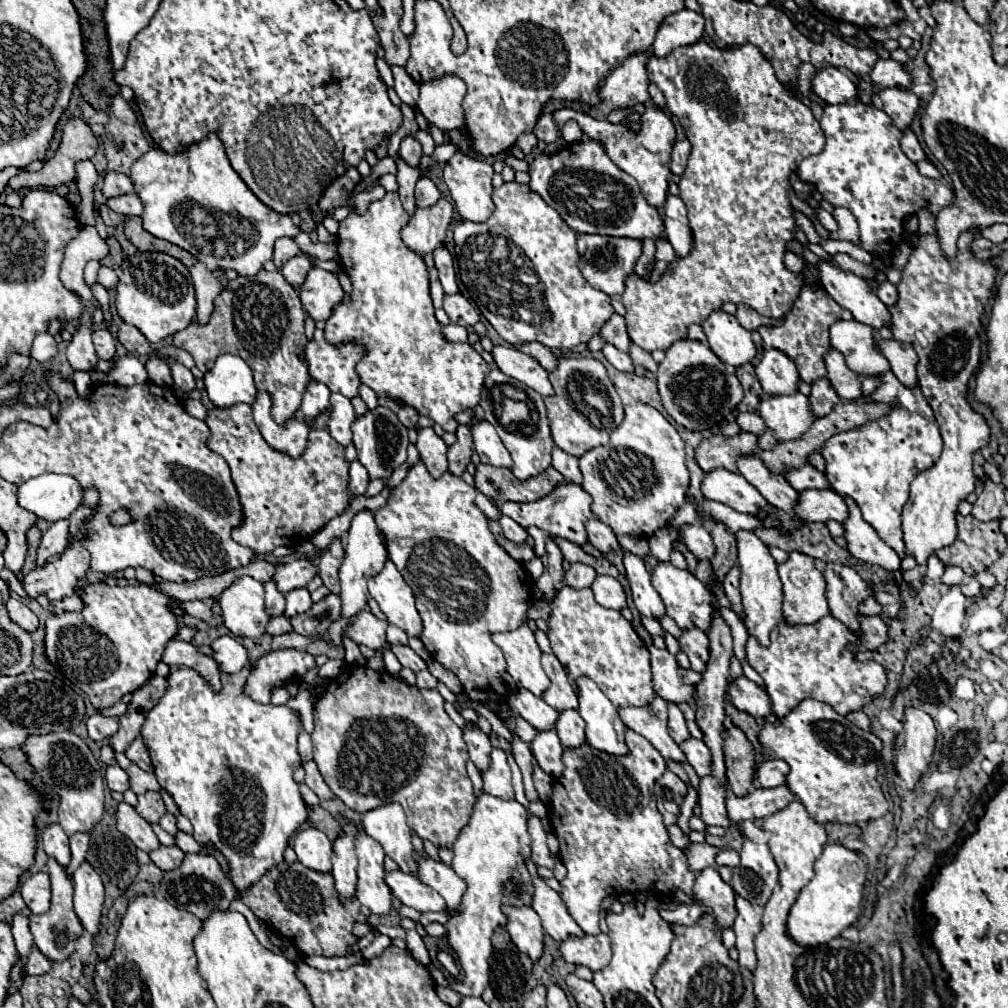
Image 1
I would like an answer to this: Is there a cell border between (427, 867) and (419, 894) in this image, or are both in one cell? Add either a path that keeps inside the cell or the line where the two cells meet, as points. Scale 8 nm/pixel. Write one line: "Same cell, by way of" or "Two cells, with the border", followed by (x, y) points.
Two cells, with the border (415, 875), (424, 885), (431, 887), (442, 896), (448, 909)

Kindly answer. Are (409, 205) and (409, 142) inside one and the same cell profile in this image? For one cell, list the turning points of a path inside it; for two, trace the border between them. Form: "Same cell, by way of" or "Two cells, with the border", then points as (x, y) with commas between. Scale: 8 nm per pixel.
Two cells, with the border (399, 154), (400, 157), (404, 159), (405, 164), (411, 165), (413, 168), (419, 168)

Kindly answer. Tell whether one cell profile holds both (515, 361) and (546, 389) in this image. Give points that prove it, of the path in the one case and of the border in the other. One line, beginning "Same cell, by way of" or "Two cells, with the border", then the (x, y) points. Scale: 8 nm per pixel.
Same cell, by way of (528, 377)

